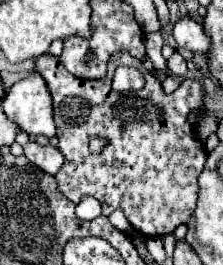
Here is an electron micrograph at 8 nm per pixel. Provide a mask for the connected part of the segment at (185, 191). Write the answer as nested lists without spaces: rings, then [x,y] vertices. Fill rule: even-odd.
[[[42,54],[36,60],[36,72],[46,80],[48,90],[54,98],[54,120],[58,128],[58,148],[64,154],[66,162],[56,174],[58,190],[70,198],[72,202],[80,202],[84,196],[94,196],[102,204],[102,214],[108,216],[112,210],[122,208],[128,222],[150,236],[166,236],[176,230],[178,224],[188,222],[192,218],[196,200],[198,200],[198,176],[206,162],[206,150],[202,142],[196,138],[194,128],[188,124],[188,114],[202,106],[202,86],[196,80],[184,80],[174,94],[164,94],[162,84],[152,74],[144,74],[146,86],[138,92],[126,92],[118,94],[110,88],[114,70],[118,66],[134,66],[142,72],[142,62],[136,58],[130,58],[128,54],[116,54],[110,60],[110,70],[106,78],[102,80],[90,80],[82,82],[80,78],[74,78],[58,58],[50,54]],[[102,136],[108,138],[108,146],[102,148],[102,152],[94,154],[90,152],[90,138]]]

